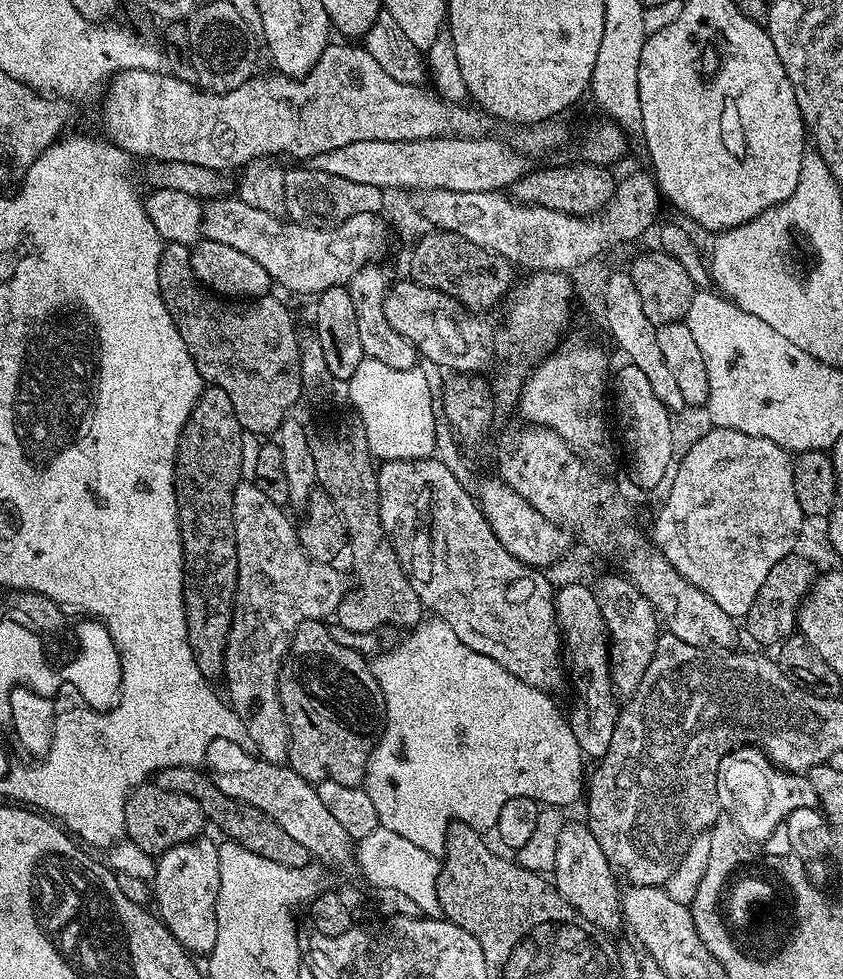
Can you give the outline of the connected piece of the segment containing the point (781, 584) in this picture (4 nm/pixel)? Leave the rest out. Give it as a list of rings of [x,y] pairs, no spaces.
[[[794,550],[782,562],[778,562],[770,569],[770,574],[762,582],[762,587],[758,589],[758,595],[754,597],[754,602],[750,606],[746,623],[748,623],[748,632],[760,644],[772,644],[778,646],[787,638],[793,635],[798,628],[798,617],[800,615],[800,605],[808,597],[808,592],[812,588],[812,583],[816,581],[818,568],[815,568],[804,556],[799,556],[799,551]]]

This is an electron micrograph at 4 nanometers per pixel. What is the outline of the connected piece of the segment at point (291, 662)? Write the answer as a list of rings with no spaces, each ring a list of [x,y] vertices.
[[[307,620],[296,627],[292,635],[292,645],[284,655],[278,674],[278,694],[282,702],[284,717],[288,723],[287,767],[299,776],[317,785],[329,780],[342,786],[361,787],[368,759],[384,732],[384,722],[388,715],[384,705],[384,695],[374,678],[369,661],[355,648],[347,648],[331,637],[330,627],[323,620]]]

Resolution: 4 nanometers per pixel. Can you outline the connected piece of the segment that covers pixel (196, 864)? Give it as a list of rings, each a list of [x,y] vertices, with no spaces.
[[[197,838],[188,844],[179,844],[170,850],[166,850],[155,861],[154,902],[155,911],[158,913],[165,926],[178,938],[178,942],[189,954],[207,954],[214,950],[214,942],[218,942],[218,914],[216,913],[216,899],[218,898],[218,886],[220,885],[220,867],[218,866],[218,854],[216,853],[217,841]]]

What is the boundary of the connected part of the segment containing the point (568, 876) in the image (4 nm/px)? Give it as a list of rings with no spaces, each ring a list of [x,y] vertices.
[[[565,823],[561,837],[558,838],[558,854],[554,858],[554,866],[550,873],[558,894],[586,918],[595,928],[602,932],[615,934],[622,928],[622,892],[616,889],[614,870],[608,865],[602,854],[602,846],[598,846],[598,838],[588,828],[587,823]]]

